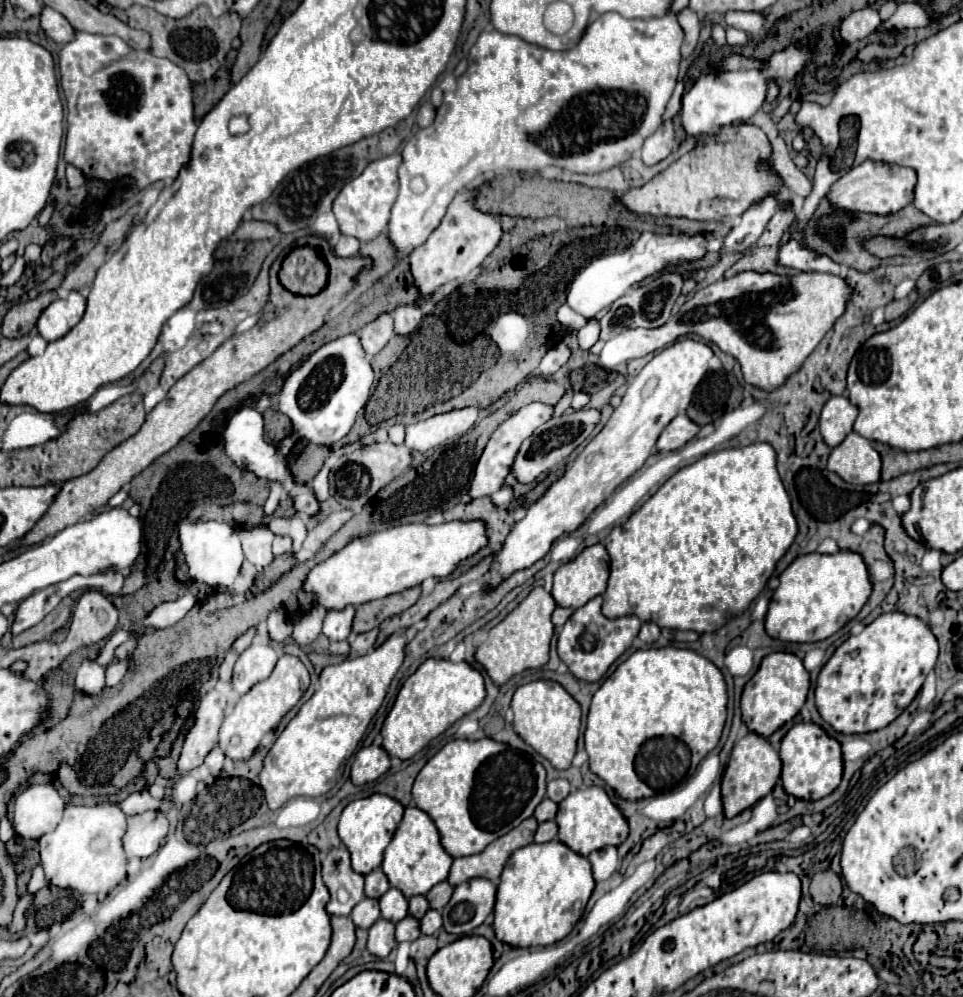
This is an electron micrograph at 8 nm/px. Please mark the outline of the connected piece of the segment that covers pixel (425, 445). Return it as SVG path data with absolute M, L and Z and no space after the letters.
M461 408L409 424L405 444L417 452L443 448L447 446L447 442L467 434L475 426L477 418L479 418L477 408Z

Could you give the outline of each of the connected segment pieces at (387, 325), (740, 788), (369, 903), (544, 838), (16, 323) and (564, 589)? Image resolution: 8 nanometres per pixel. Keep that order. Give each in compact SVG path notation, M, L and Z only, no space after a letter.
M383 314L359 330L359 340L367 358L373 358L393 338L393 316Z
M749 732L745 738L741 738L731 750L731 756L723 774L723 782L721 782L725 818L737 816L745 808L753 806L753 802L767 796L773 790L779 776L781 776L781 758L775 752L775 748L769 744L769 740L755 732Z
M363 898L351 912L353 924L359 928L371 928L379 916L381 916L379 900L375 898Z
M549 820L549 822L543 822L539 828L537 828L537 832L535 832L535 842L551 842L551 840L555 840L559 836L559 826L553 822L553 820Z
M43 292L43 294L39 294L37 298L25 302L25 304L13 306L13 308L5 314L5 318L3 318L1 334L3 334L5 338L23 338L23 336L27 336L27 334L35 328L41 312L43 312L55 298L57 298L57 296L55 296L53 292Z
M603 544L585 548L577 558L557 568L553 598L559 606L579 608L605 592L609 580L609 554Z

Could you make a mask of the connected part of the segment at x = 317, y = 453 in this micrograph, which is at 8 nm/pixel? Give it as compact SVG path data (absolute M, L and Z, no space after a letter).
M305 442L303 446L299 446L299 450L287 456L293 480L301 484L309 484L317 476L317 472L321 470L329 454L331 454L331 448L327 446L317 446L311 442Z

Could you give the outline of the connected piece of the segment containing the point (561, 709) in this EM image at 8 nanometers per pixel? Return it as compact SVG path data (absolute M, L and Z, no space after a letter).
M535 680L515 690L511 708L515 712L515 720L513 720L515 732L529 746L533 746L543 758L547 758L557 770L569 768L577 750L577 738L581 728L579 702L561 684L553 680Z

